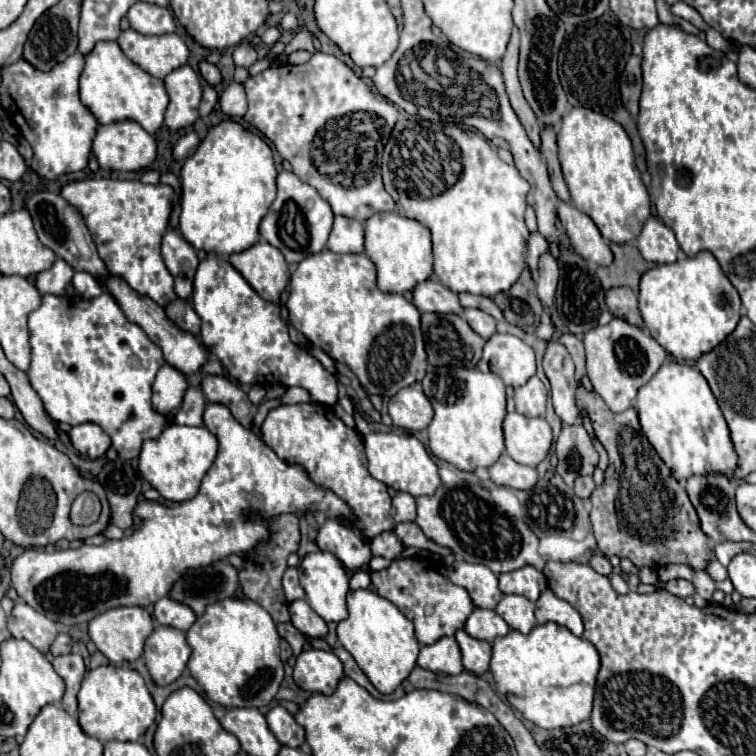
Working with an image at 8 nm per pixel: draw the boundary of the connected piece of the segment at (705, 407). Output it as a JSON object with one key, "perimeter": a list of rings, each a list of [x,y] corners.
{"perimeter":[[[665,363],[651,381],[639,389],[633,407],[639,413],[643,433],[677,481],[687,481],[693,475],[713,471],[723,475],[735,473],[739,455],[735,453],[727,421],[707,379],[703,379],[695,367]]]}

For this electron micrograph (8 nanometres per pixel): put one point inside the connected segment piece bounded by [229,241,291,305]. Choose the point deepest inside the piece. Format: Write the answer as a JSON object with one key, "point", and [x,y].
{"point":[265,269]}

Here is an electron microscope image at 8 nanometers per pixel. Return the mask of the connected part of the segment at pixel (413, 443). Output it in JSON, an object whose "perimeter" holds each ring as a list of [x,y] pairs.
{"perimeter":[[[369,433],[365,437],[365,451],[369,459],[369,473],[395,491],[403,491],[413,497],[421,497],[421,495],[431,497],[441,485],[437,465],[431,461],[423,443],[417,441],[413,435]]]}

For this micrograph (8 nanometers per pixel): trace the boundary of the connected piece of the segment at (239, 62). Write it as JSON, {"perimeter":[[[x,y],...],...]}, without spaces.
{"perimeter":[[[243,41],[243,43],[239,43],[239,45],[235,47],[233,59],[235,59],[235,65],[237,65],[237,67],[249,69],[249,67],[257,61],[257,51],[255,51],[255,47],[253,47],[249,41]]]}

